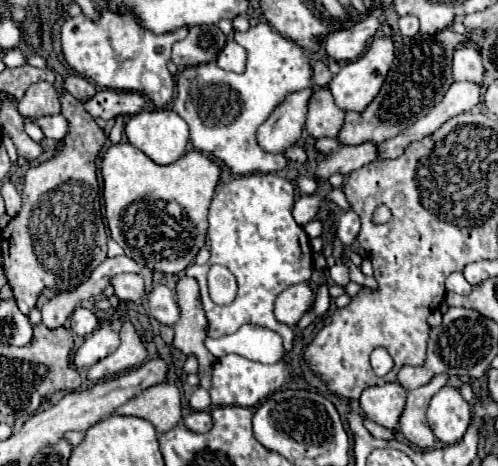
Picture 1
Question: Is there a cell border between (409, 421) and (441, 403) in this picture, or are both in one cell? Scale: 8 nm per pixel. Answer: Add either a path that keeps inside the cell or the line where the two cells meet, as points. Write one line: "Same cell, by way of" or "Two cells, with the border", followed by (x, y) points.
Two cells, with the border (437, 441), (428, 424), (428, 406), (432, 396), (440, 388), (450, 383)

